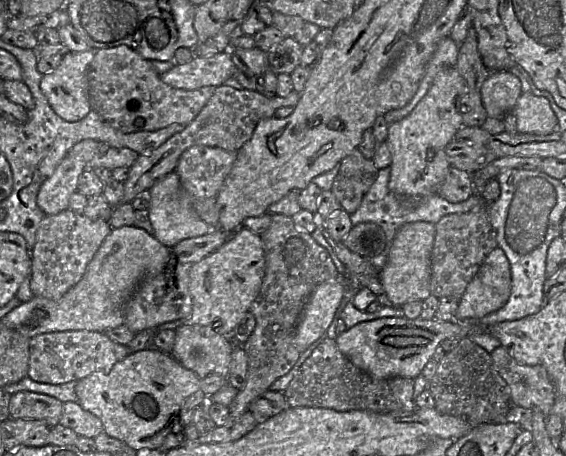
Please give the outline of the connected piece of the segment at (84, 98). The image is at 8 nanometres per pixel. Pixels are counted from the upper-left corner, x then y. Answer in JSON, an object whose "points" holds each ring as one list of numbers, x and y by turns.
{"points":[[92,49,68,52,55,70,42,76,42,93,54,112,66,122,80,121,91,111,87,69,93,58]]}

